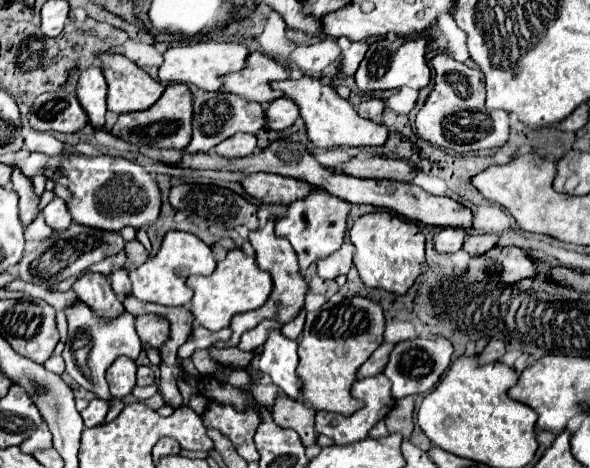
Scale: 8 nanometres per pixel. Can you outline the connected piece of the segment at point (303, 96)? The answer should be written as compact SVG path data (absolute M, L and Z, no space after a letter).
M303 76L299 80L279 80L279 82L271 82L273 90L281 90L289 100L293 100L299 108L299 116L305 122L307 128L307 138L319 146L319 148L329 148L329 146L365 146L365 144L373 144L379 146L387 140L387 128L379 126L371 120L361 118L355 108L343 100L331 86L321 84L315 78Z

